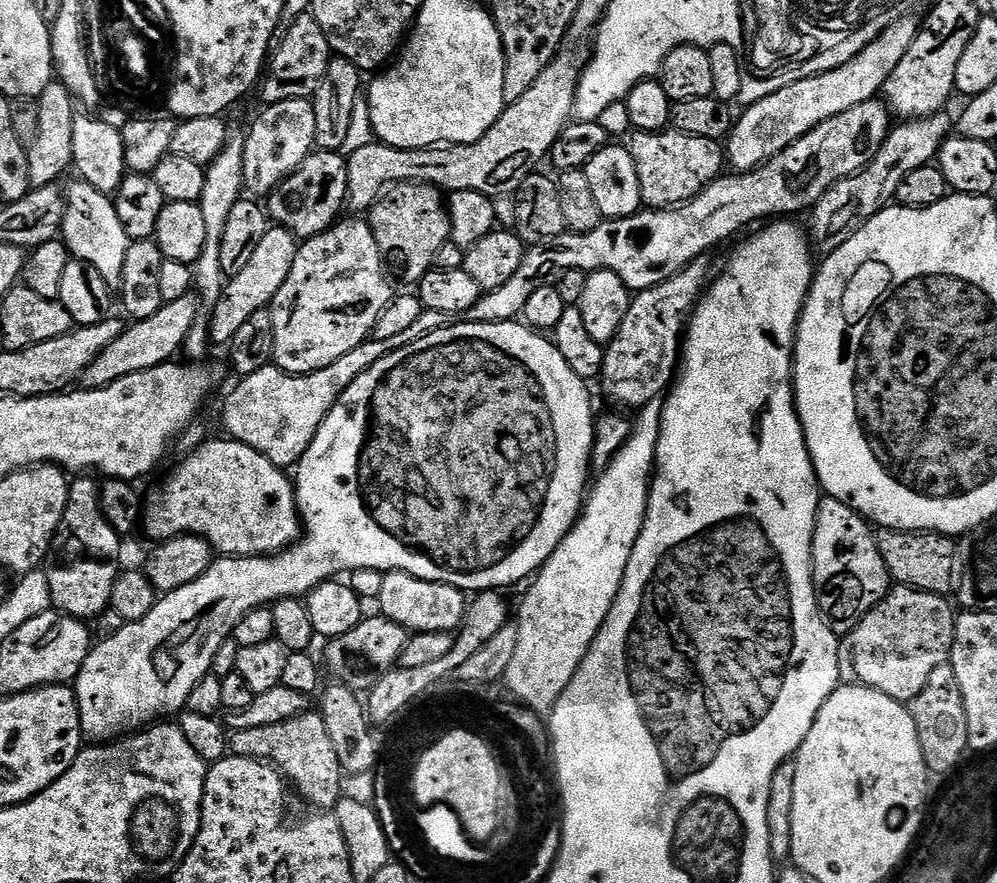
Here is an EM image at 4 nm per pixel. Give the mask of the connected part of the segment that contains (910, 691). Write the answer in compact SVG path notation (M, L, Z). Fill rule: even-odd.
M893 587L849 632L843 633L838 650L841 681L862 684L901 702L916 698L930 673L952 658L957 613L944 600L938 592Z

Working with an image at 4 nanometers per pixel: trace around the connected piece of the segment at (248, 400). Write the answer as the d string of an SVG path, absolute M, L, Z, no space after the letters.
M425 310L414 322L414 326L403 334L394 334L394 338L385 340L365 340L362 346L350 350L346 358L338 358L334 366L326 366L326 370L318 370L301 376L291 376L289 372L275 366L262 370L254 370L254 374L243 377L240 385L228 396L224 404L224 428L231 439L242 442L262 453L271 464L285 470L300 463L306 454L310 442L316 436L316 431L328 416L328 411L338 402L338 398L374 362L386 358L386 354L402 350L402 346L410 346L418 342L426 334L439 328L447 328L453 323L454 317L442 314L438 310Z

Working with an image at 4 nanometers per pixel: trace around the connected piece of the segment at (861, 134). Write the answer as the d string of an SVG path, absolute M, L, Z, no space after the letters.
M873 98L866 102L858 102L858 106L850 106L850 110L842 110L842 114L834 114L834 118L826 118L826 122L802 134L802 138L786 146L786 150L771 156L765 164L753 168L751 172L717 176L693 200L687 200L685 204L677 204L674 208L641 210L632 216L617 220L604 218L594 230L589 232L566 230L560 236L533 243L525 251L522 266L518 266L514 278L498 286L498 290L484 292L480 300L464 312L463 319L472 326L499 326L515 321L523 317L526 301L537 290L555 285L560 276L566 274L566 270L582 270L586 273L610 270L618 274L618 278L622 278L622 282L626 282L626 286L633 293L646 290L650 286L658 286L666 282L666 278L678 274L690 262L707 257L709 255L707 252L711 248L716 248L723 240L738 235L743 228L751 229L769 218L792 218L795 217L792 216L795 212L807 213L815 208L818 201L826 194L826 190L861 172L872 161L874 154L878 154L882 142L886 142L890 131L888 116L890 117L890 109L883 99Z

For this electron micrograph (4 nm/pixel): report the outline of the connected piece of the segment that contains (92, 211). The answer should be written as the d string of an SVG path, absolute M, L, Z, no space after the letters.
M83 182L67 185L66 207L64 209L64 227L62 239L69 253L82 262L90 262L102 278L106 278L108 287L119 289L126 266L126 250L129 238L122 226L122 218L118 218L113 197L94 190L94 186Z

